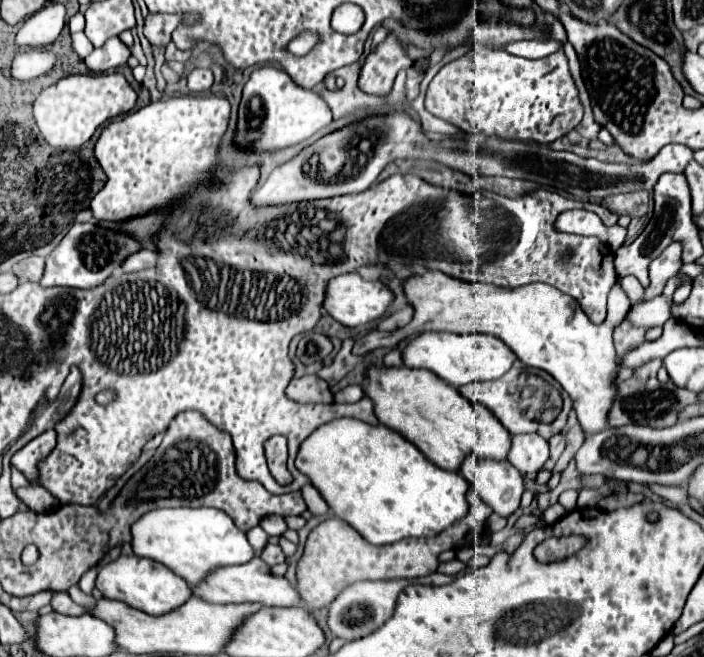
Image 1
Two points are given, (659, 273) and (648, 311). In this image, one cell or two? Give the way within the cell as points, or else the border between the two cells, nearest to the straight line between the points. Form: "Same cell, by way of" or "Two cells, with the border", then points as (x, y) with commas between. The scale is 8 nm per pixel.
Two cells, with the border (640, 303), (648, 302), (649, 300), (653, 300), (653, 298), (660, 296), (668, 280), (678, 275)

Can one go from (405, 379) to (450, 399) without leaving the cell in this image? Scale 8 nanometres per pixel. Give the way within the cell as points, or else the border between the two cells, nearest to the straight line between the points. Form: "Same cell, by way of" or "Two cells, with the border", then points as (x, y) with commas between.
Same cell, by way of (446, 405)

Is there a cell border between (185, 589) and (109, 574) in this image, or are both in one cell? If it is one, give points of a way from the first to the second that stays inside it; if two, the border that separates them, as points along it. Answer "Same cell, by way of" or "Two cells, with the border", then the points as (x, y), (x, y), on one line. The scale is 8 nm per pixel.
Same cell, by way of (147, 580)

